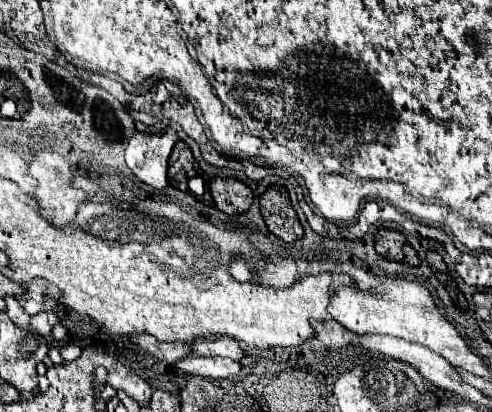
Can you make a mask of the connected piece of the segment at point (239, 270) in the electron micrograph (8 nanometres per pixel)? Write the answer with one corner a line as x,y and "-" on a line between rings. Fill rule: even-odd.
236,259
236,261
232,261
230,271
232,271
232,275
234,275
240,283
244,283
244,281
250,281
250,279
252,279
252,267
256,267
256,265
254,265
254,263
248,263
248,261
244,261
244,259

